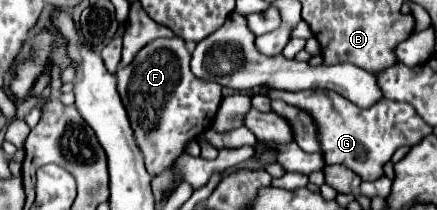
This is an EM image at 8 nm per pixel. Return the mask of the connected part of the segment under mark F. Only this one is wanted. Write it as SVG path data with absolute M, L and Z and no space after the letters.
M157 38L141 48L127 68L117 70L117 90L151 176L173 166L185 146L211 128L223 100L223 86L197 80L189 70L189 60L183 38Z

